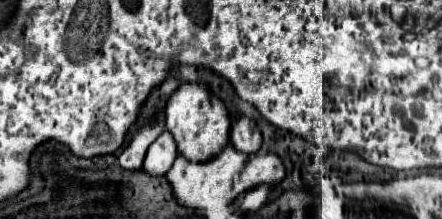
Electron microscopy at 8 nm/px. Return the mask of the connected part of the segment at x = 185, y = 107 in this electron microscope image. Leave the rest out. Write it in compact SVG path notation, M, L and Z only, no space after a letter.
M186 83L176 89L166 109L166 131L172 133L178 153L190 161L204 163L214 159L230 141L230 119L224 103L204 85Z

